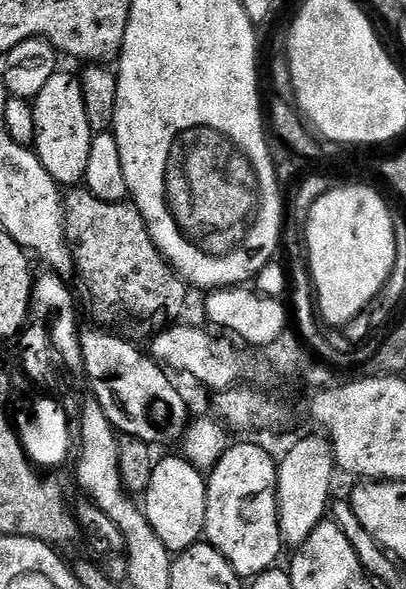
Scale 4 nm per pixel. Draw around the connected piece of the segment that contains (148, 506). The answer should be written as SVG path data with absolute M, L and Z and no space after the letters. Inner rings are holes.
M169 456L154 463L150 484L143 496L143 511L151 522L153 532L166 549L180 554L204 537L207 512L208 481L189 461Z

